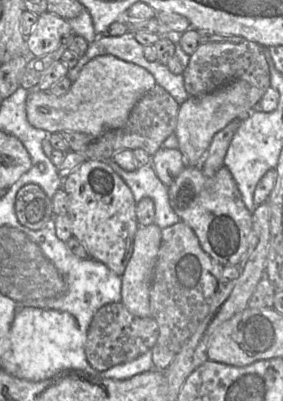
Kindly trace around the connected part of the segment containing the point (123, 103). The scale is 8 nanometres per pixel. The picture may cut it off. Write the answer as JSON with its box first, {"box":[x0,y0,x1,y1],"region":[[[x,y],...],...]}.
{"box":[26,54,157,135],"region":[[[107,54],[87,63],[69,91],[59,97],[38,89],[30,90],[26,99],[29,123],[49,133],[77,132],[101,135],[124,126],[139,99],[157,85],[145,68]]]}

